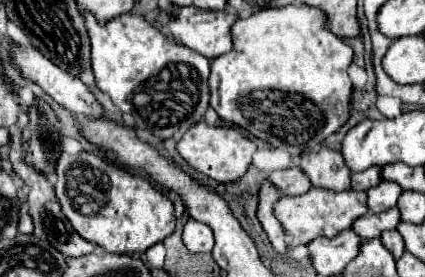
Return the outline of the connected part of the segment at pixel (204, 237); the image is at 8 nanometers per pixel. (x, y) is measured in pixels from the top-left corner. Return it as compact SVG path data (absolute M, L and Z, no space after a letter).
M188 218L188 222L184 224L182 240L190 252L210 252L214 246L212 230L206 224L196 222L194 218Z

